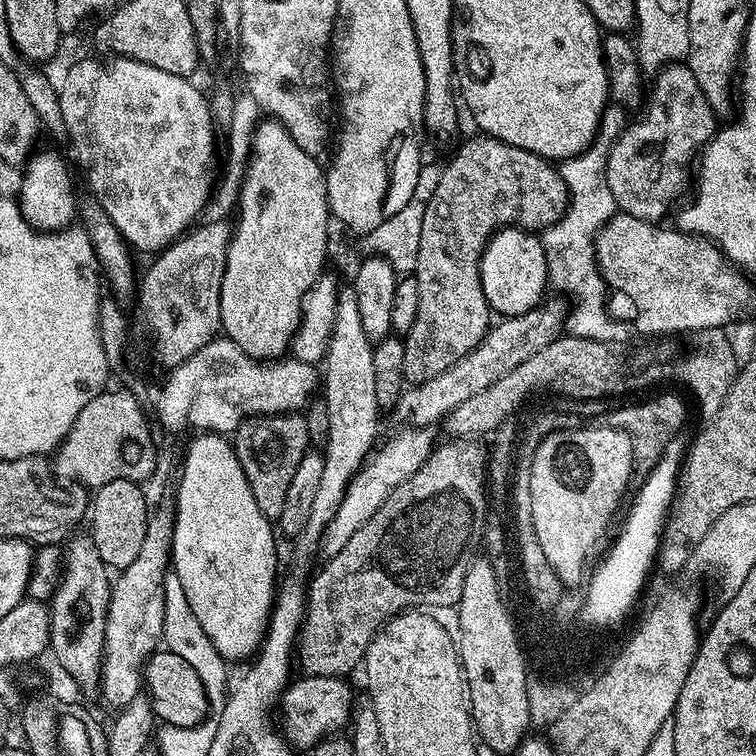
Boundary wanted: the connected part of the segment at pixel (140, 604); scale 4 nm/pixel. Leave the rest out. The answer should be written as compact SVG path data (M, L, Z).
M171 503L161 508L153 507L148 517L146 538L142 538L142 550L130 566L119 569L112 585L112 597L108 607L104 660L100 663L98 695L113 710L124 708L136 696L141 695L144 679L144 663L161 647L163 636L164 583L172 563L172 539L176 509Z

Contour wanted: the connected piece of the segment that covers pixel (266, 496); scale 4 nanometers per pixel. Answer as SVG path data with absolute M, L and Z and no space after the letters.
M303 415L250 416L236 429L234 447L242 466L242 474L246 474L246 482L250 482L254 502L258 502L258 510L262 510L262 514L269 520L279 521L286 506L286 490L290 486L290 478L294 478L294 469L310 448Z

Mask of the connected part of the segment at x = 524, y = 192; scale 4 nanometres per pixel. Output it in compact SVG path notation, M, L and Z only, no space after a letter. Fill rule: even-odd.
M476 134L473 140L468 140L452 156L452 161L443 165L441 181L435 187L433 197L430 198L426 206L425 217L422 221L422 236L418 246L418 264L414 273L418 282L418 318L414 318L414 326L403 337L404 349L406 350L405 361L403 362L403 376L405 383L410 386L430 382L430 378L438 378L451 364L461 360L470 350L474 350L482 342L482 338L488 333L490 327L490 309L488 299L482 290L482 278L480 277L480 259L484 253L484 248L491 240L493 232L500 231L501 228L517 227L525 230L543 230L549 228L551 224L556 224L564 216L568 209L568 191L566 182L560 177L560 169L553 161L544 159L543 156L534 154L530 150L522 150L518 146L510 146L501 140L495 140L493 136Z

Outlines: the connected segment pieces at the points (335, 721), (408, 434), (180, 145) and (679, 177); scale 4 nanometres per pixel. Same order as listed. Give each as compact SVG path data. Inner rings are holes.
M303 675L289 683L278 705L278 727L293 749L311 750L325 738L343 733L349 727L354 703L348 682L339 676Z
M404 426L399 431L393 440L386 441L380 450L378 448L371 455L364 468L348 483L346 494L320 540L319 551L324 552L325 557L338 554L338 550L342 550L342 546L346 546L346 542L350 542L350 538L354 538L354 534L358 534L358 530L362 530L362 526L366 526L366 522L378 514L382 502L386 502L386 498L390 498L390 494L394 494L394 490L398 490L406 478L416 473L431 454L434 447L431 427Z
M116 56L109 64L103 64L100 60L80 60L64 76L64 81L58 84L60 104L63 121L66 122L66 130L69 132L70 147L76 151L76 160L84 167L88 175L88 184L92 187L91 194L95 201L105 208L109 220L117 227L118 231L137 253L159 254L180 239L197 223L204 207L207 206L209 197L214 189L214 177L216 172L216 132L218 125L212 118L209 97L198 85L187 76L168 74L166 70L158 70L158 66L150 66L146 62L132 60L128 56Z
M673 62L671 64L665 64L659 72L655 73L654 79L656 80L652 84L652 93L647 93L646 103L643 105L642 111L639 113L640 120L636 120L627 125L624 131L619 136L615 137L611 141L608 150L608 161L606 162L606 182L610 182L610 194L614 194L614 202L616 203L617 209L623 215L633 216L639 220L650 220L653 222L663 221L663 216L667 214L668 207L679 198L684 192L684 187L689 187L690 176L688 180L688 167L693 167L694 161L697 159L698 153L703 149L704 145L716 135L718 131L718 114L710 106L710 102L706 102L706 94L702 94L702 86L698 86L698 78L694 78L694 74L684 62Z

